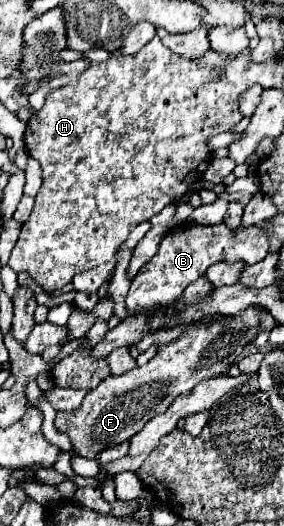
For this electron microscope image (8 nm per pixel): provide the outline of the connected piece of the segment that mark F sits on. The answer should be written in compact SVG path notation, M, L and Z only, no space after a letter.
M247 306L239 314L221 316L209 326L191 326L185 336L159 348L145 366L137 366L121 376L105 378L97 388L87 392L77 410L57 412L55 428L71 438L73 452L83 458L97 458L103 448L129 440L151 418L167 412L177 396L191 394L201 380L227 374L229 368L243 356L247 346L257 338L261 314L263 306Z

